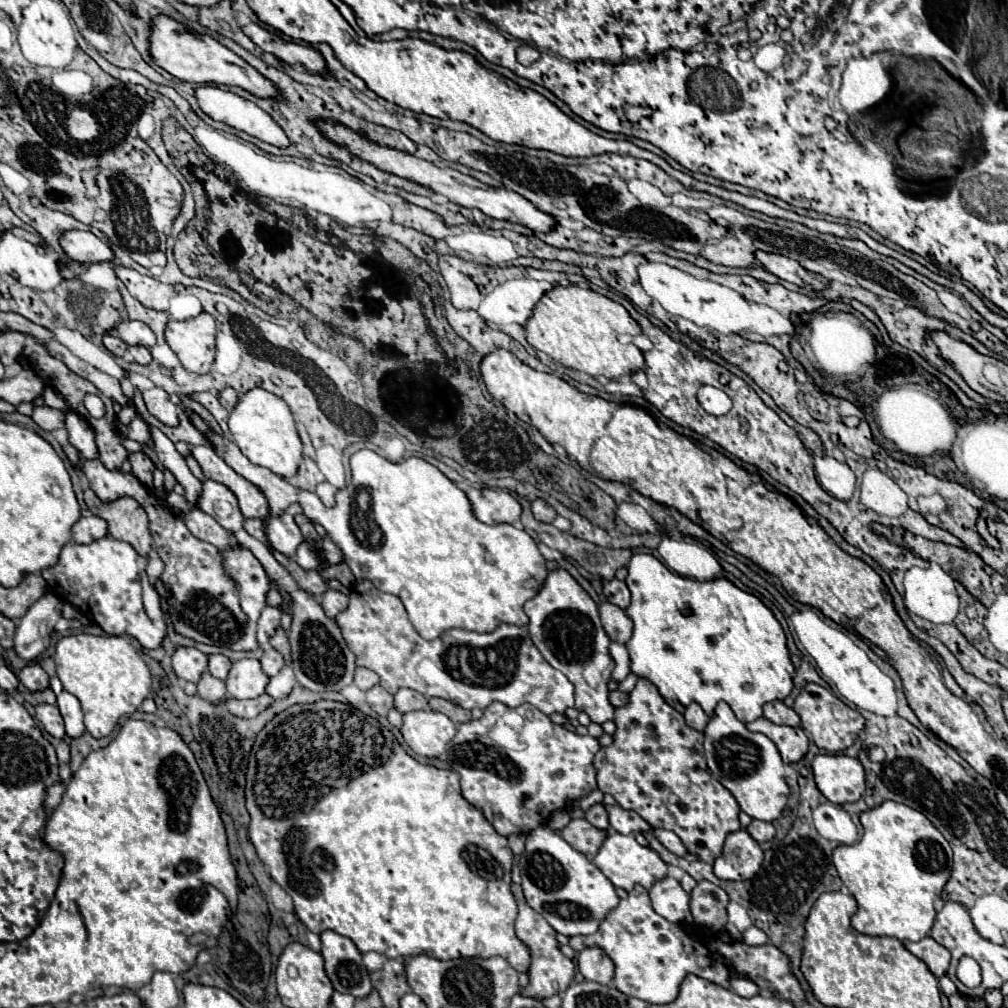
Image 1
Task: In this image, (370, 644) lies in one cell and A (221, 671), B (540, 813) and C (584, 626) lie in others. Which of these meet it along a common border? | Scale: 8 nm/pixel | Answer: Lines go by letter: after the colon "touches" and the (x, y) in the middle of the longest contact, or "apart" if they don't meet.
A: apart
B: touches (518, 705)
C: touches (550, 664)

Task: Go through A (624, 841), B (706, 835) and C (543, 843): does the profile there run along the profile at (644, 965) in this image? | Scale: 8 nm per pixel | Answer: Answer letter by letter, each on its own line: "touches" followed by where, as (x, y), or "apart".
A: touches (638, 884)
B: apart
C: touches (600, 923)

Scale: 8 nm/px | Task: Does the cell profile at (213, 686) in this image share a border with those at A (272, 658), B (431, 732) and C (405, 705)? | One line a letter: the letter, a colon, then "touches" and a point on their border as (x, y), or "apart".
A: apart
B: apart
C: apart

